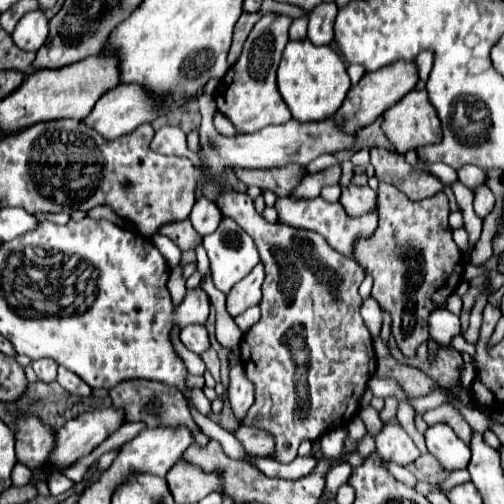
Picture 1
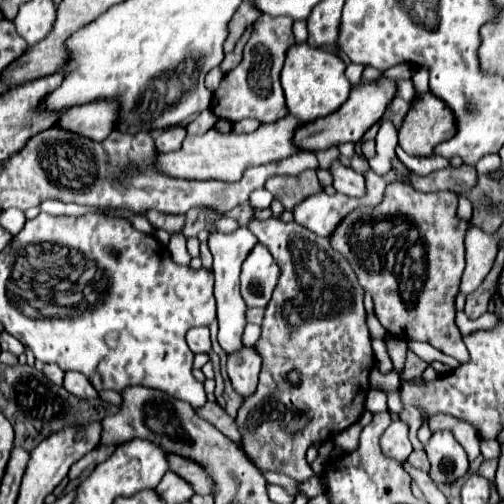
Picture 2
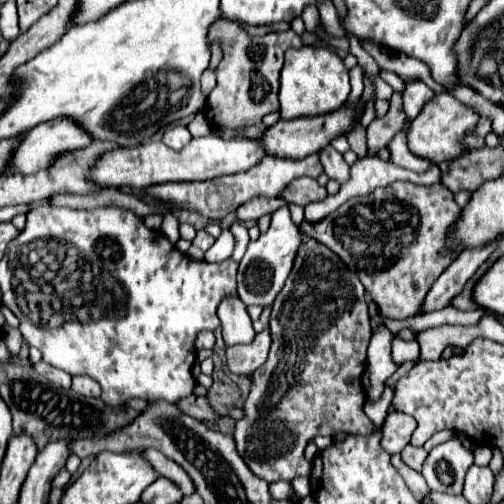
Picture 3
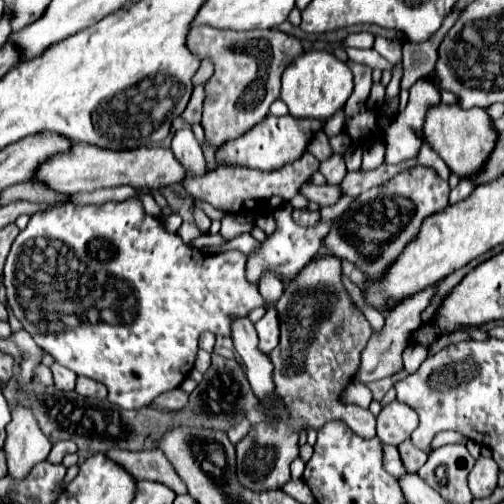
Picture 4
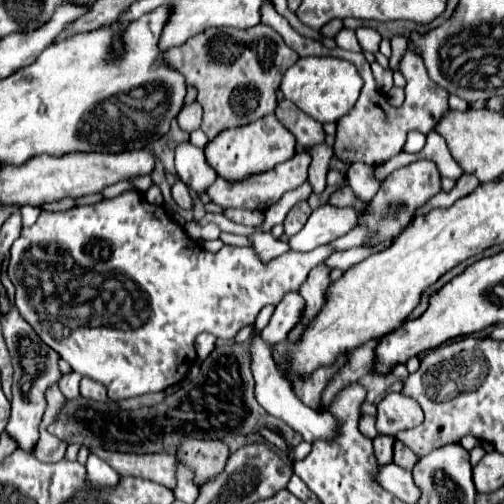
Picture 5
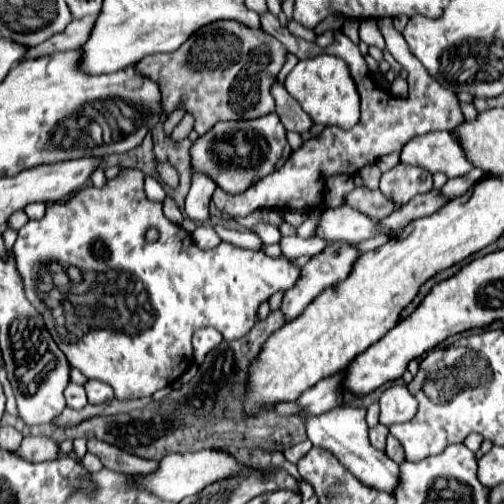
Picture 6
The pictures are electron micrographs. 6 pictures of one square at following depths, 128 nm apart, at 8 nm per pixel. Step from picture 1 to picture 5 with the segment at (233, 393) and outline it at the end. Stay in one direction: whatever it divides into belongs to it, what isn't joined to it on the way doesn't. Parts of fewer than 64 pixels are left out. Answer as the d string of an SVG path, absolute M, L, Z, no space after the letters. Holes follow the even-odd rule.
M290 292L288 296L284 296L280 304L274 308L268 326L260 332L262 340L270 346L282 342L288 336L288 332L294 328L296 320L300 320L302 310L304 310L304 300L302 296L298 296L298 292Z

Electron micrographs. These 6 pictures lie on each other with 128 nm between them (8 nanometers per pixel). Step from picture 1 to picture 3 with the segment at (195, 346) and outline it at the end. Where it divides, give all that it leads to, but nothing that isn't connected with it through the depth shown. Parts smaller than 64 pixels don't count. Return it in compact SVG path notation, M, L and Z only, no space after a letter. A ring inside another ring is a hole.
M202 330L202 332L196 336L194 346L196 346L196 350L200 350L200 348L212 348L212 346L214 346L214 334L212 334L210 330Z

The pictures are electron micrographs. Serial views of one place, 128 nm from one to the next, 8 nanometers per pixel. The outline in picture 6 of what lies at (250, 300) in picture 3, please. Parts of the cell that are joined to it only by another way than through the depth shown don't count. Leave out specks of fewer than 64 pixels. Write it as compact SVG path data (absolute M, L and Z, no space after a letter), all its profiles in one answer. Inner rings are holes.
M376 164L372 166L364 166L360 172L356 172L356 178L354 178L354 184L356 186L364 186L364 188L370 188L370 190L376 190L378 188L378 182L380 182L380 168ZM348 206L326 208L318 218L314 238L322 238L326 242L362 242L376 236L376 224L378 222L362 216L358 210Z

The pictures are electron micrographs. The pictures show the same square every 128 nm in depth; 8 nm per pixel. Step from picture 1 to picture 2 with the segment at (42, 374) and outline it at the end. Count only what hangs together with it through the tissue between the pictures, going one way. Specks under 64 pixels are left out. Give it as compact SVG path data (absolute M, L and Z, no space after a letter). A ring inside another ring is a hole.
M44 364L44 366L42 366L42 372L44 372L54 384L62 384L62 380L64 380L64 372L62 372L56 364Z

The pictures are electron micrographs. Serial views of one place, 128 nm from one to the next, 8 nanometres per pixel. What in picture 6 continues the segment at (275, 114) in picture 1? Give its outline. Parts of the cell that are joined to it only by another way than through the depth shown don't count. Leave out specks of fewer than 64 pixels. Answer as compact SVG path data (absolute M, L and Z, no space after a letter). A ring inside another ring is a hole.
M232 20L212 22L192 34L176 52L152 54L138 62L138 70L160 84L164 112L186 108L196 118L194 130L200 136L222 120L252 120L274 112L270 86L286 62L288 50L262 28L256 38L242 38L242 32L246 34L246 28Z

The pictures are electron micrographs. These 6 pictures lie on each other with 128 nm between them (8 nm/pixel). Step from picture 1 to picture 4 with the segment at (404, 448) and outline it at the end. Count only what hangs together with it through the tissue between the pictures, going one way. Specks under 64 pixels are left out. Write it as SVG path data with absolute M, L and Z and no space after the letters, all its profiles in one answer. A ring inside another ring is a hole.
M394 400L392 404L384 406L378 416L378 438L382 444L398 446L410 438L410 432L418 426L418 416L406 404Z

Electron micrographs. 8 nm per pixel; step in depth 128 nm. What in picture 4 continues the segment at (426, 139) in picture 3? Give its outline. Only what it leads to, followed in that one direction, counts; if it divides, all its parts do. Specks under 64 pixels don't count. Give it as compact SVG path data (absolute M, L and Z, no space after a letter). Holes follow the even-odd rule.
M440 102L428 110L428 116L426 116L424 128L422 128L422 138L436 150L436 154L442 160L446 160L446 164L452 172L456 172L460 178L464 178L464 176L476 174L480 170L480 166L484 166L484 162L488 160L488 154L492 152L492 148L496 144L498 132L490 128L490 118L484 108L464 110L458 104Z

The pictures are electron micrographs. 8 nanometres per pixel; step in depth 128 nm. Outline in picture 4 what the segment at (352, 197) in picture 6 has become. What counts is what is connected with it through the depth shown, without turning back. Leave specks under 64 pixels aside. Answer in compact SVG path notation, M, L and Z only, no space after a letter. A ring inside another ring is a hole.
M306 182L300 186L300 194L310 200L316 202L318 206L330 206L336 204L340 200L340 188L338 186L316 186L312 182Z

